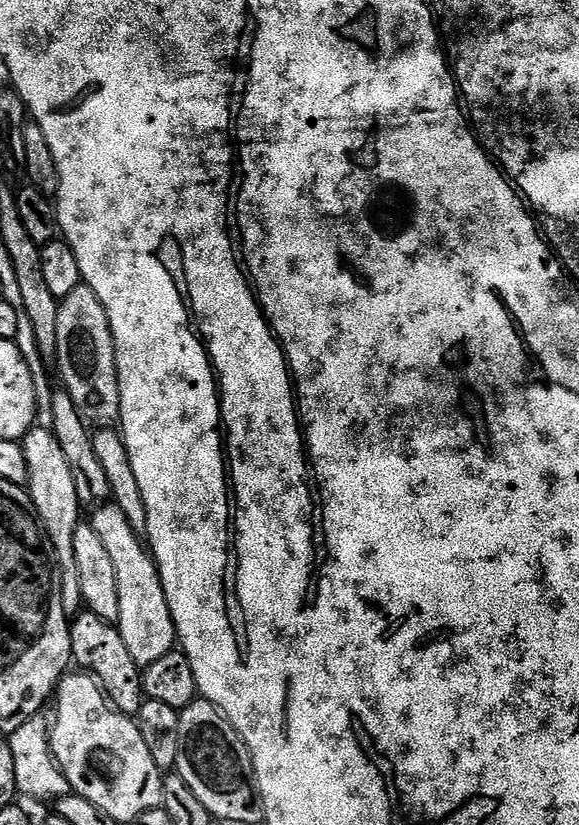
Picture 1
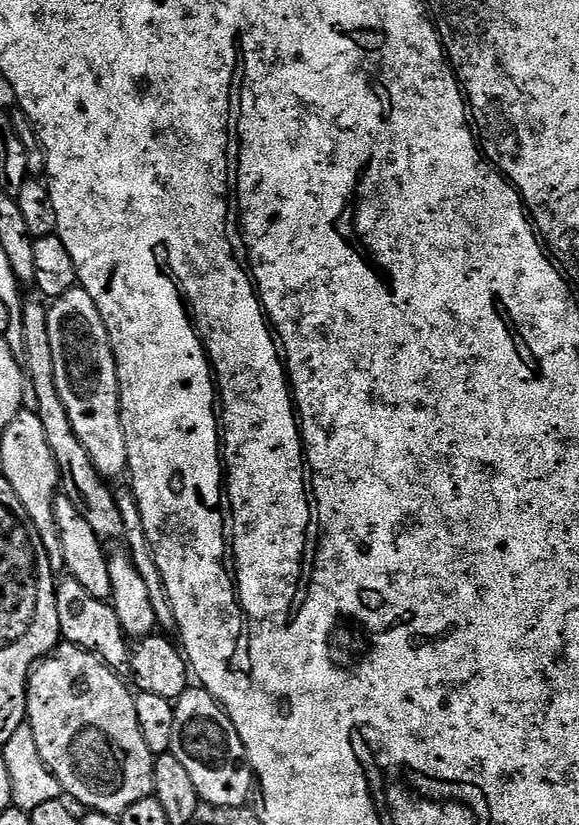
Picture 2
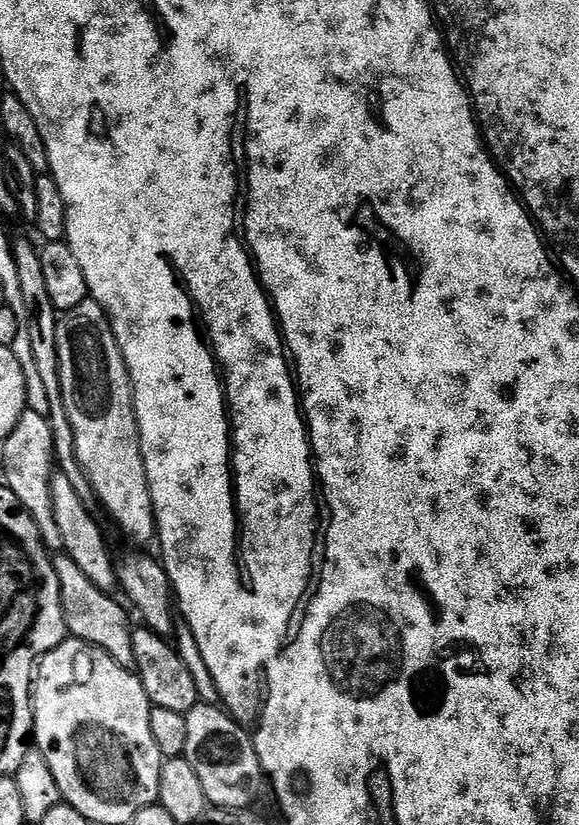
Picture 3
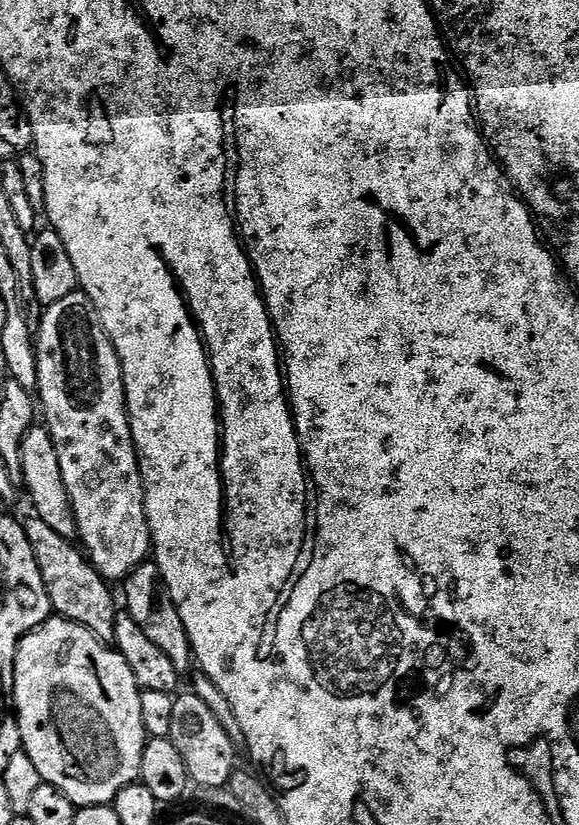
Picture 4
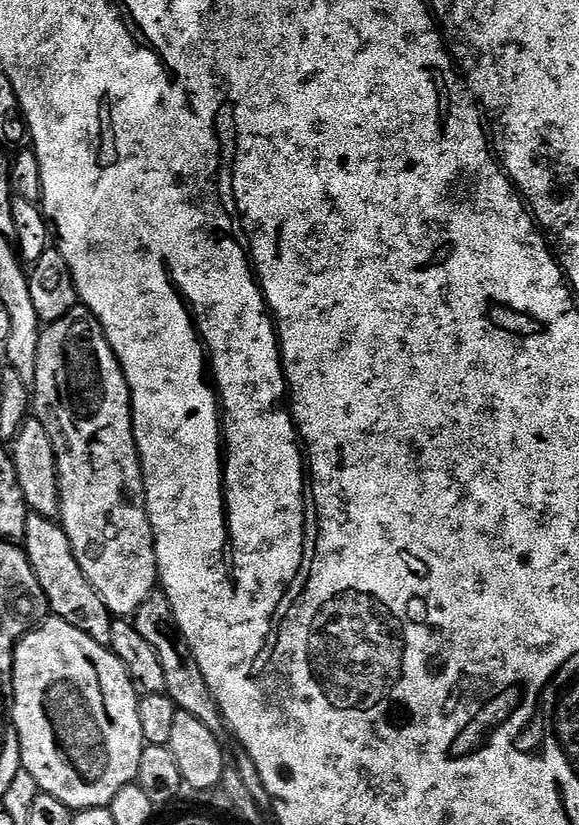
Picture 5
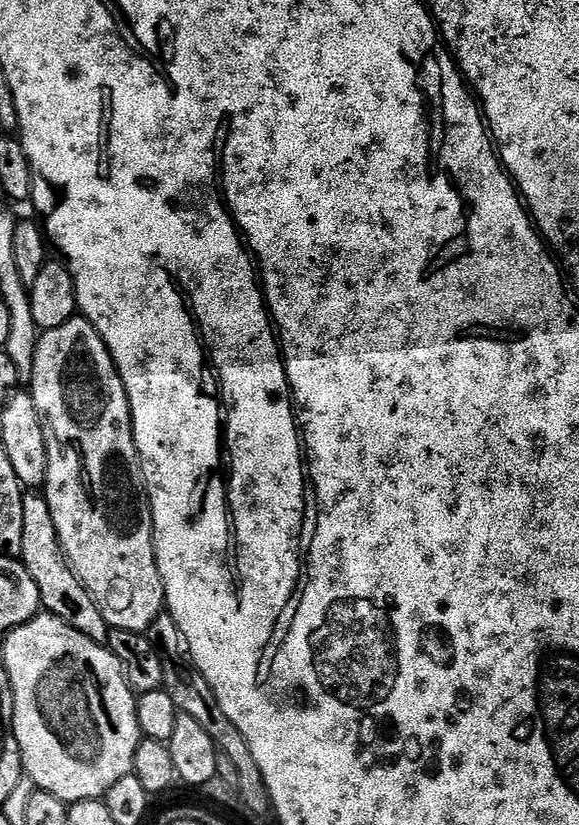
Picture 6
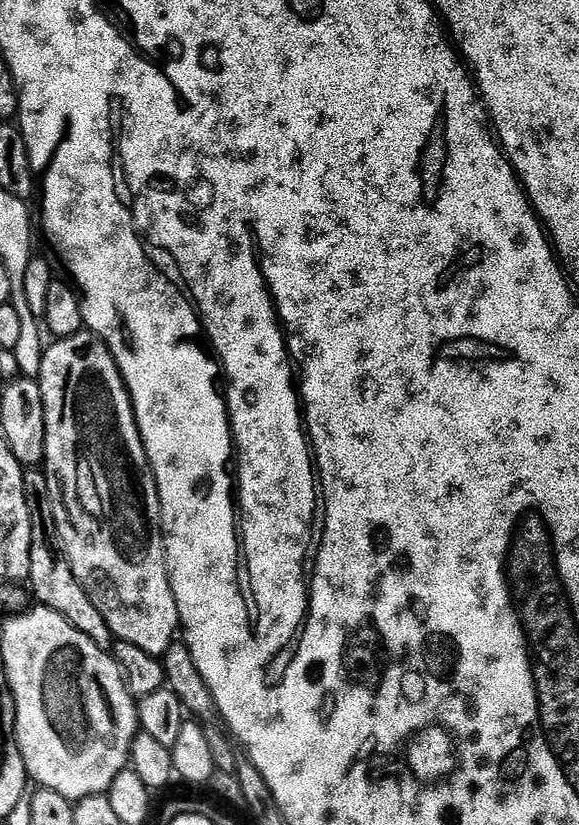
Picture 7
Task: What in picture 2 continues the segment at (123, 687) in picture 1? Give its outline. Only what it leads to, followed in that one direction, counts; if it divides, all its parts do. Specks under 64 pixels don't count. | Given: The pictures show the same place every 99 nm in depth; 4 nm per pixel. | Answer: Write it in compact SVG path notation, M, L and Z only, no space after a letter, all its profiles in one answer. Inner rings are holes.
M71 578L59 581L56 601L60 634L67 643L76 644L79 648L92 652L117 674L123 673L123 668L125 671L129 667L130 640L124 635L122 622L118 622L118 614L112 609L111 603L94 598L77 580Z

